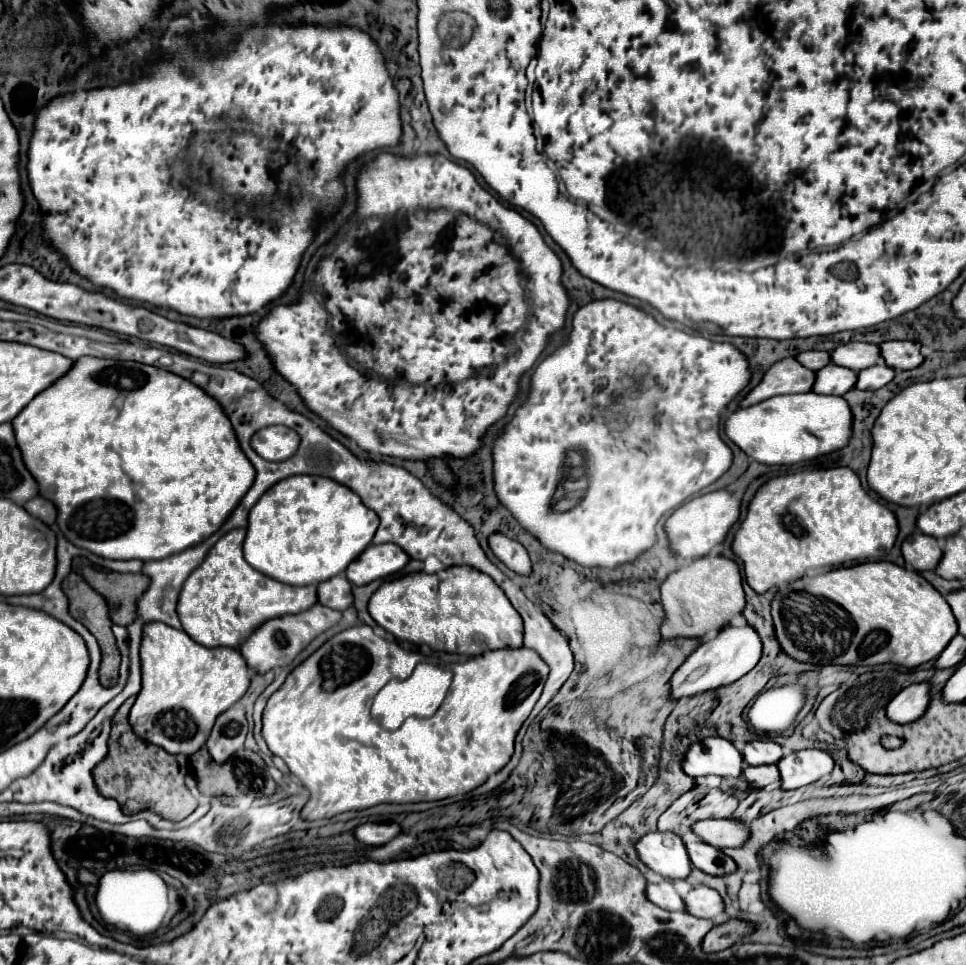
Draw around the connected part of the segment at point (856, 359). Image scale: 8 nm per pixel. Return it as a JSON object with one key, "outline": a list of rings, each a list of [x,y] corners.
{"outline":[[[846,343],[832,351],[832,363],[848,367],[852,371],[862,371],[880,361],[880,349],[870,343]]]}

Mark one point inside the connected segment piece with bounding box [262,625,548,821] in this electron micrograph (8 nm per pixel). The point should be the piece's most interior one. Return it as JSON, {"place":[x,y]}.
{"place":[319,722]}

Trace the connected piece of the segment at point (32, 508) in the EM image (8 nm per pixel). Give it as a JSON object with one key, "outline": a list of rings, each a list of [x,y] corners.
{"outline":[[[42,497],[30,499],[30,501],[24,505],[24,509],[26,509],[32,517],[40,519],[42,523],[48,523],[48,525],[56,523],[56,507],[54,507],[52,503],[48,503],[46,499],[42,499]]]}

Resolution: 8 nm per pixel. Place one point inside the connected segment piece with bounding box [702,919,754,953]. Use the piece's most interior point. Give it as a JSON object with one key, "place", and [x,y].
{"place":[723,936]}

